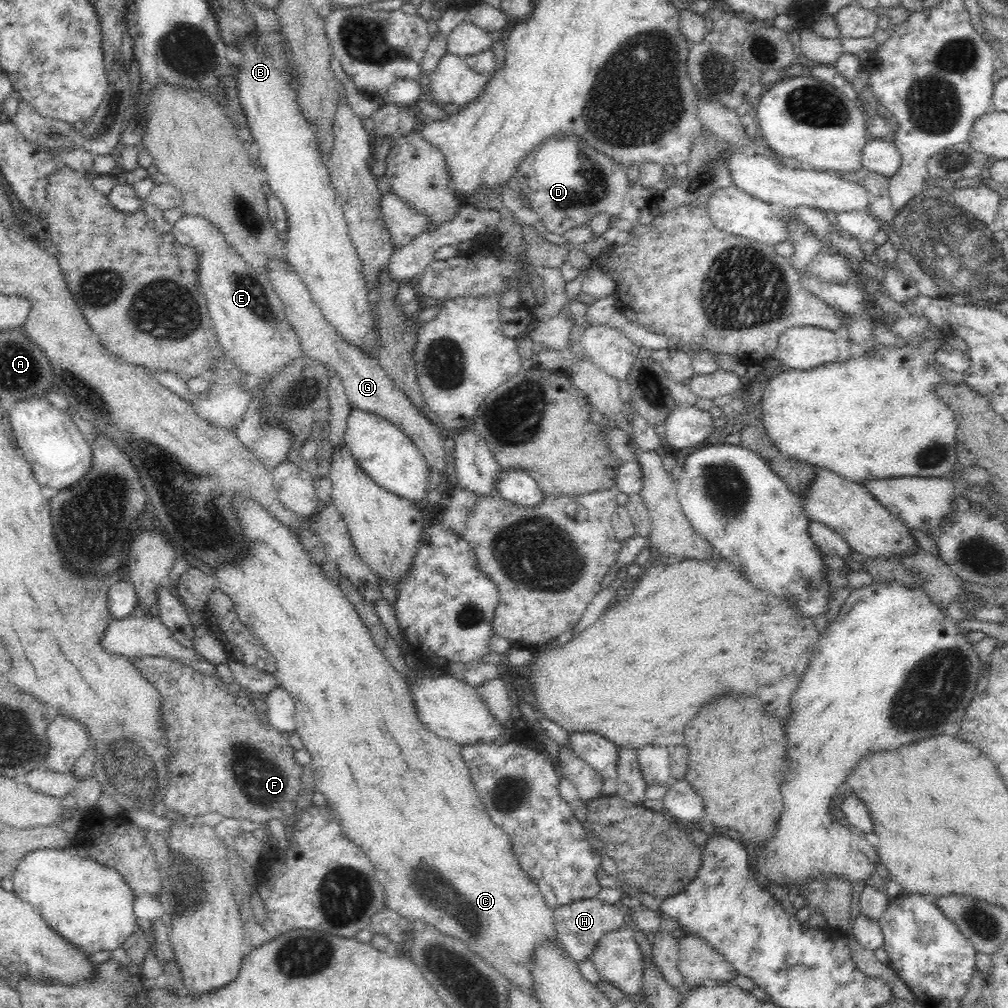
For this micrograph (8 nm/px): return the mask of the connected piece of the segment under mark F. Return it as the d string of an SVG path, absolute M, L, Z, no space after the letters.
M132 657L130 663L138 669L138 673L142 678L154 685L160 693L160 712L162 712L162 720L164 720L164 728L166 730L166 740L168 740L168 756L166 756L166 773L168 773L168 786L164 792L164 798L160 803L163 803L171 814L185 815L190 817L202 816L209 813L218 813L225 818L244 819L253 823L260 823L267 825L272 820L277 820L283 823L286 819L294 820L300 813L300 809L296 806L296 798L299 792L304 789L301 785L301 776L303 766L296 762L294 758L295 749L290 745L289 738L284 738L281 731L274 728L268 720L262 722L259 719L258 711L252 699L248 697L236 697L232 694L226 694L226 688L222 688L218 678L212 678L211 675L198 672L195 668L183 664L183 662L176 661L166 657Z

